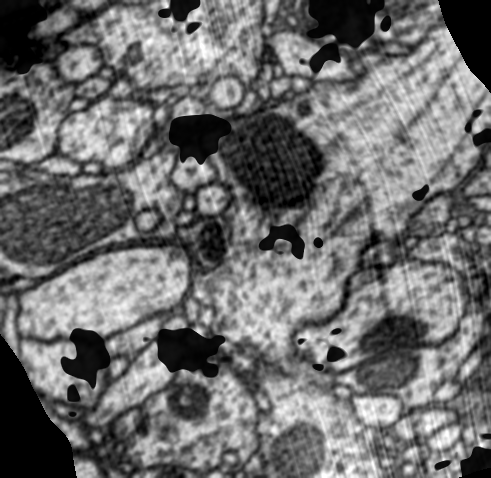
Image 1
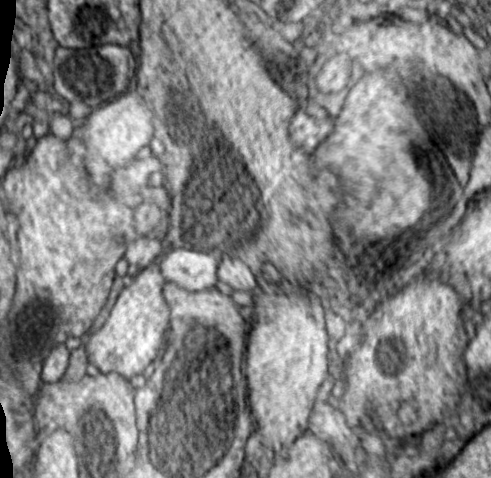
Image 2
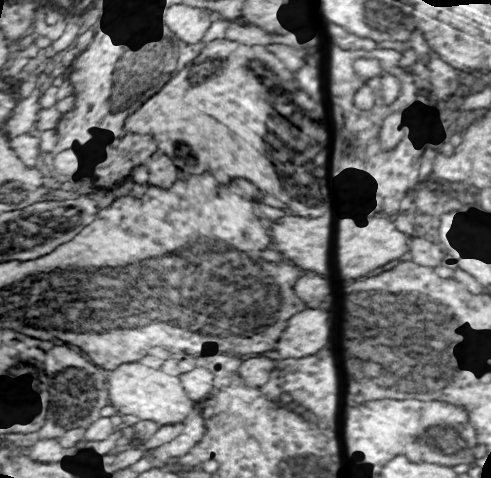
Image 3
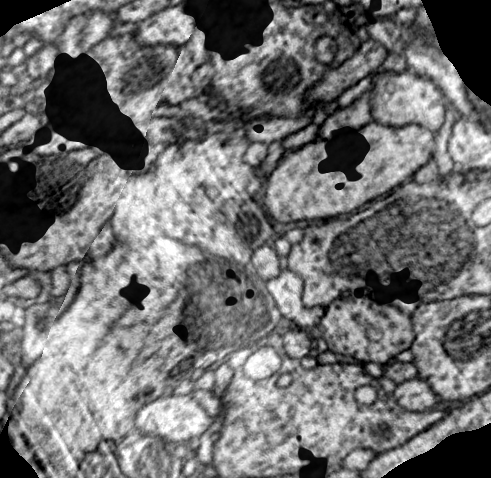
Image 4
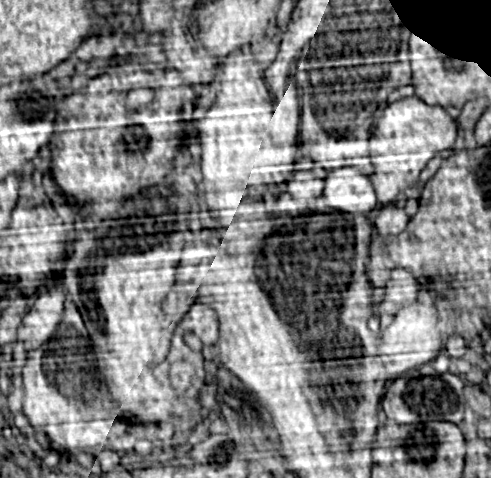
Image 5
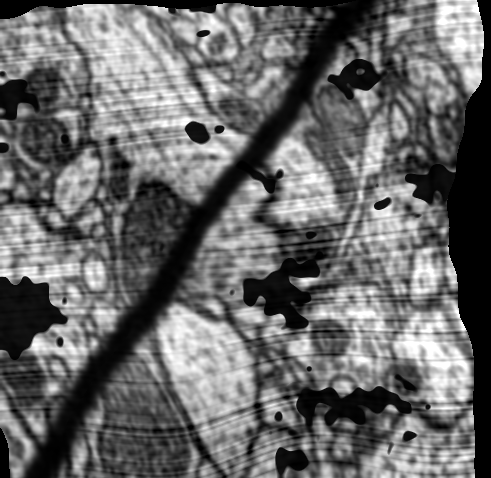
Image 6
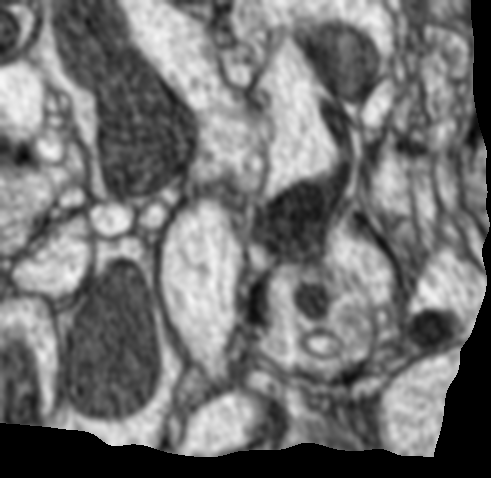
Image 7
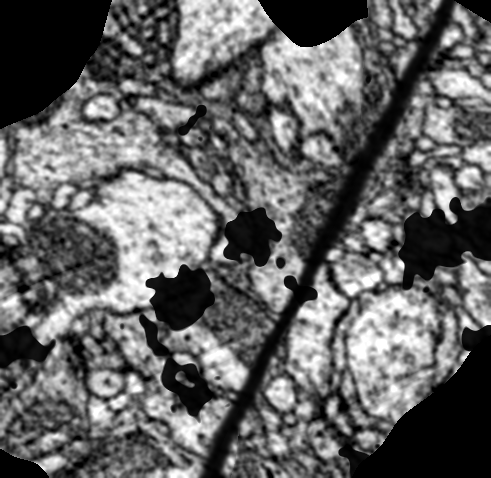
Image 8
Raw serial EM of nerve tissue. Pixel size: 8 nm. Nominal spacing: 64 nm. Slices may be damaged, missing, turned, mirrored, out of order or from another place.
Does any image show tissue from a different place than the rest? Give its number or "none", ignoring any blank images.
8

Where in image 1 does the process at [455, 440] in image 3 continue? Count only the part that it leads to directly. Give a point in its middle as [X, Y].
[24, 106]

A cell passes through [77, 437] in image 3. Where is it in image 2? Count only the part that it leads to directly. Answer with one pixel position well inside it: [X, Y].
[27, 63]

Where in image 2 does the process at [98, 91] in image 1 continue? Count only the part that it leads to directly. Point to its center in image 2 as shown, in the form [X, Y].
[76, 372]

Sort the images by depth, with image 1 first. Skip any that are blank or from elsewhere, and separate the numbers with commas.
1, 4, 6, 2, 5, 7, 3

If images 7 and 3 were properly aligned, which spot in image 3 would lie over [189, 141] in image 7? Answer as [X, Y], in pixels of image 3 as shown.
[229, 249]

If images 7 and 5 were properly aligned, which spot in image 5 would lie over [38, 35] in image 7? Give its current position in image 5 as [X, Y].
[381, 386]

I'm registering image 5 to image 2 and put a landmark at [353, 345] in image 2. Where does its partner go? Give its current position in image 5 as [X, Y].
[173, 158]

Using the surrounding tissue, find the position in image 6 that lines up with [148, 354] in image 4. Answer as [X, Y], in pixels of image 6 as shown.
[144, 158]

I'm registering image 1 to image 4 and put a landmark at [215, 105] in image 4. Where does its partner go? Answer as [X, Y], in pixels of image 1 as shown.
[245, 372]

